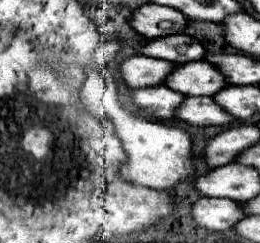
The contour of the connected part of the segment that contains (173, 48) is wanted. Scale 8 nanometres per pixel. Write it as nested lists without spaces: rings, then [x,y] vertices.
[[[172,34],[172,36],[166,36],[166,38],[148,40],[146,46],[142,46],[140,54],[144,54],[144,56],[146,54],[168,54],[168,56],[162,56],[162,58],[166,58],[168,62],[174,62],[174,64],[182,64],[182,62],[192,62],[190,58],[186,60],[186,56],[196,56],[196,58],[202,60],[206,50],[192,36]]]

